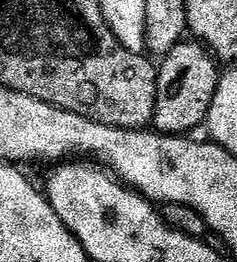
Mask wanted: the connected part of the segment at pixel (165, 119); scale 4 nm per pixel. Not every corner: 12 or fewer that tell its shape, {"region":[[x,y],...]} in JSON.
{"region":[[181,40],[157,67],[153,127],[182,136],[207,119],[220,70]]}

